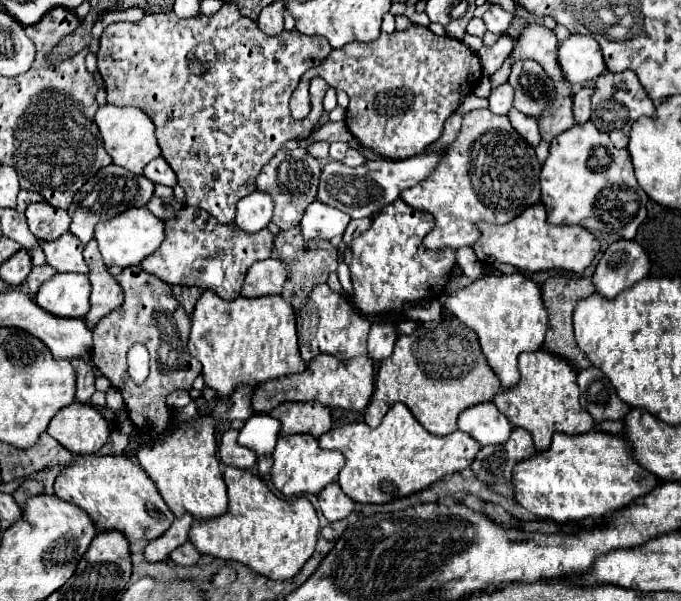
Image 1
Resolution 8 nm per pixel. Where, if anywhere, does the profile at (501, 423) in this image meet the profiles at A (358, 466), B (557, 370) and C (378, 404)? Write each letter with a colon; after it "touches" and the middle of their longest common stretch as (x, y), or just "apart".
A: touches (470, 436)
B: touches (502, 413)
C: touches (468, 407)

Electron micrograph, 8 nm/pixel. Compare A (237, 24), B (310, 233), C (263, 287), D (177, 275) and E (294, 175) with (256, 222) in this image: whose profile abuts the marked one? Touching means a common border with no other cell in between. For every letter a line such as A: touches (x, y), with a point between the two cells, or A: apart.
A: touches (241, 199)
B: apart
C: apart
D: touches (247, 231)
E: touches (272, 200)

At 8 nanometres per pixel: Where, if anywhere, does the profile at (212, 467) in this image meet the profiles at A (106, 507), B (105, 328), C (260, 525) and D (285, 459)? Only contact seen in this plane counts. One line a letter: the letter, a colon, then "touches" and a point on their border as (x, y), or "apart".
A: touches (155, 485)
B: touches (165, 432)
C: touches (227, 497)
D: apart

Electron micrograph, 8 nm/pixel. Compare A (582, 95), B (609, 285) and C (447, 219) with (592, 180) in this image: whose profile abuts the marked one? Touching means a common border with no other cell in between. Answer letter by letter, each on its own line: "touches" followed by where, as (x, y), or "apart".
A: touches (582, 123)
B: touches (624, 238)
C: touches (539, 183)

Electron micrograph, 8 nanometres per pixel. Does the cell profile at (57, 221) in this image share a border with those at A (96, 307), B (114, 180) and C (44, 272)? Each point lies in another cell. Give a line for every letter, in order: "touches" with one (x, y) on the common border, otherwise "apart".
A: apart
B: touches (70, 219)
C: apart

